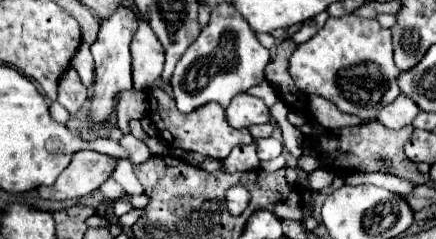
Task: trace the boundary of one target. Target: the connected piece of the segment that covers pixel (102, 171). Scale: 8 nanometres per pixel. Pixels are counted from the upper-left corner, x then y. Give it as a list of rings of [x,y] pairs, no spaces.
[[[78,151],[72,157],[72,163],[60,173],[56,183],[50,187],[38,187],[38,193],[40,197],[52,201],[78,199],[100,189],[100,185],[110,179],[114,169],[114,157],[96,151]]]

